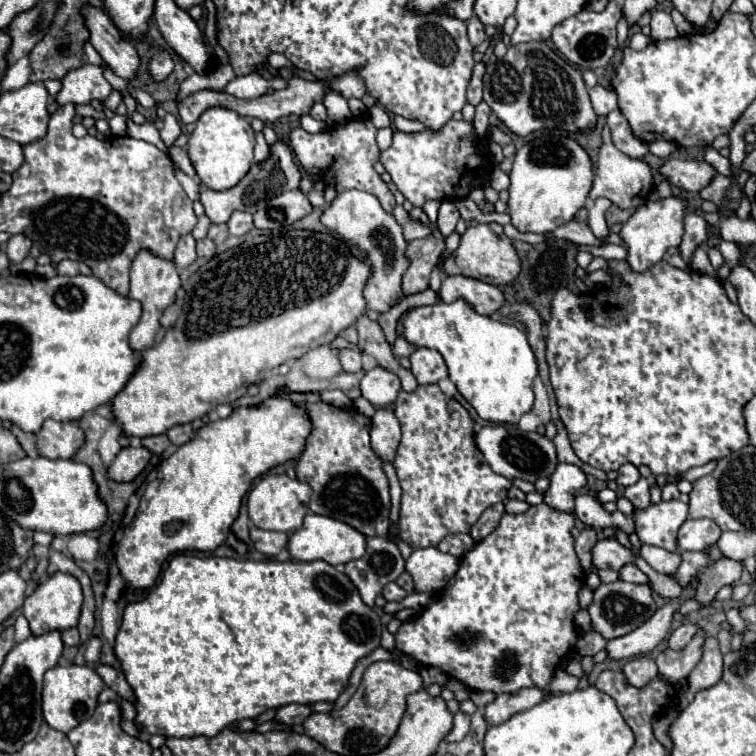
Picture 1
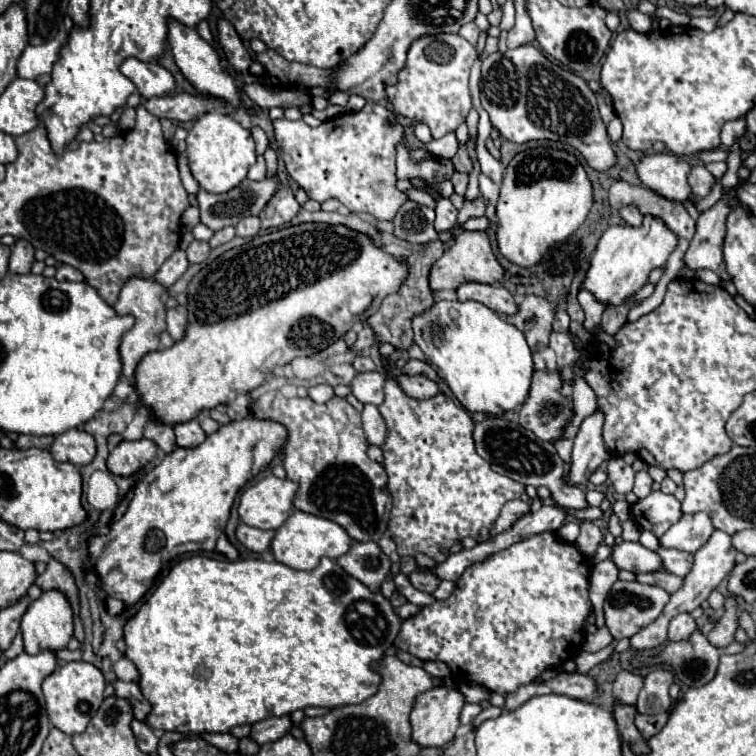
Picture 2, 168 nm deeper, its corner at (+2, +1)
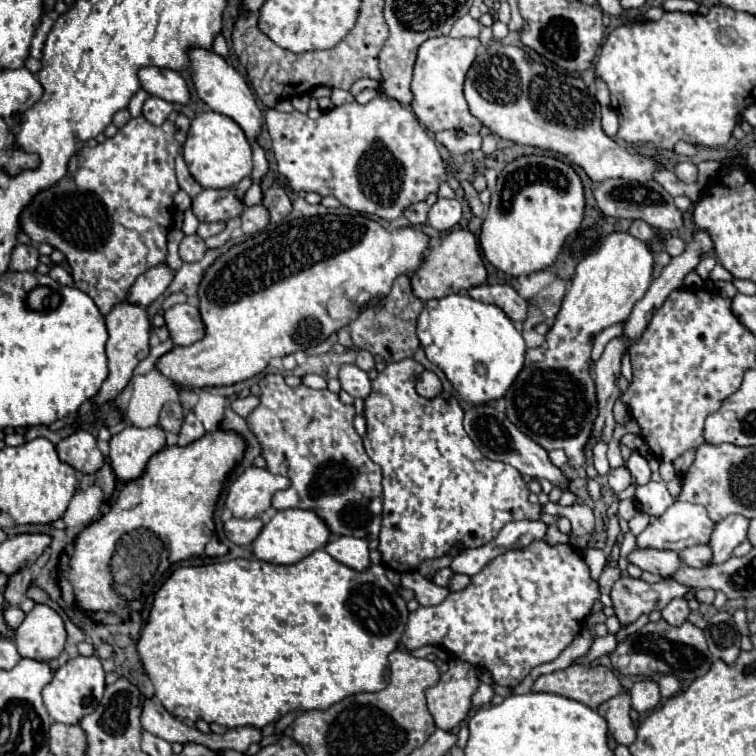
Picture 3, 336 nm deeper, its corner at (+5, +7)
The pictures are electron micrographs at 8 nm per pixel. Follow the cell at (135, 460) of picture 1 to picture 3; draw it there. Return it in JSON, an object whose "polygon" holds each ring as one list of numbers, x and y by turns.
{"polygon":[[126,427,110,439,110,465,116,477,124,481,138,479,146,461,166,447,166,435,160,427]]}

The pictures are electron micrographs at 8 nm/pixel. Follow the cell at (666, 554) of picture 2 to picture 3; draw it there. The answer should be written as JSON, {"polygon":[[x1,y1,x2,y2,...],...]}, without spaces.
{"polygon":[[694,545,690,549,684,549,678,553,682,563,688,567,706,567,712,559,712,551,708,545]]}

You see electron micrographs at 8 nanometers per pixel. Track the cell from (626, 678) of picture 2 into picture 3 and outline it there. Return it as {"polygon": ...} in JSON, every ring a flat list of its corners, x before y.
{"polygon":[[622,691,598,707,598,713,608,721,608,729,618,745,632,745,636,741,636,725,630,721,630,709,632,701,628,691]]}

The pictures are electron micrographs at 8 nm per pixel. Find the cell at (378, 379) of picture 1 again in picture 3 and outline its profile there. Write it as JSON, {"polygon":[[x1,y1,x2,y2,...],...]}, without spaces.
{"polygon":[[342,365,338,379,342,383,342,389,352,397,366,399,372,391,372,381,370,381,368,373,358,369,356,365]]}

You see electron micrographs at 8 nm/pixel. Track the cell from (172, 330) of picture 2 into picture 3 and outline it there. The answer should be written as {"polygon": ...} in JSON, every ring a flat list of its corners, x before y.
{"polygon":[[188,303,174,305,168,311,164,311,164,319,174,345,192,345,204,335,200,313]]}

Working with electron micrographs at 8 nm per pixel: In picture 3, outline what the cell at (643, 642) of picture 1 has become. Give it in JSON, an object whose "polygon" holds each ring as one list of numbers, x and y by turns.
{"polygon":[[728,515,720,523,716,523,714,533,710,537,710,549,712,549,712,565,720,565,732,557,732,551,736,545,746,541,748,531,748,519,742,515]]}

